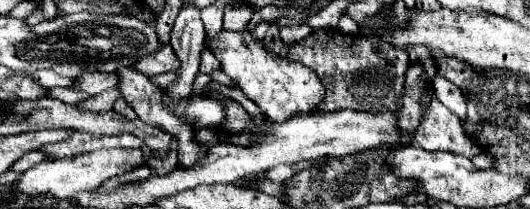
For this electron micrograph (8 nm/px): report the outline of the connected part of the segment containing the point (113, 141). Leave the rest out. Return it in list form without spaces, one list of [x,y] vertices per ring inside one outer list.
[[[75,132],[59,145],[53,145],[51,151],[47,151],[53,159],[71,158],[82,153],[109,149],[109,147],[143,147],[143,141],[131,133],[127,135],[115,135],[115,137],[95,137],[90,133]]]

